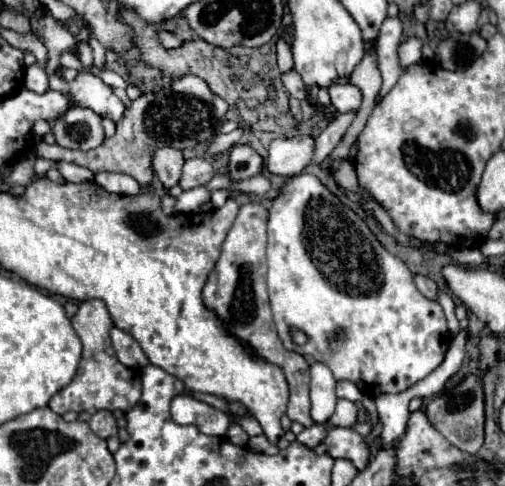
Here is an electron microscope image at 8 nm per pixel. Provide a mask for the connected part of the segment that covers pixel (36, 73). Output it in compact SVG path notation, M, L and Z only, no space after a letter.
M38 63L26 67L26 71L24 71L24 87L34 91L34 93L48 91L48 75Z

